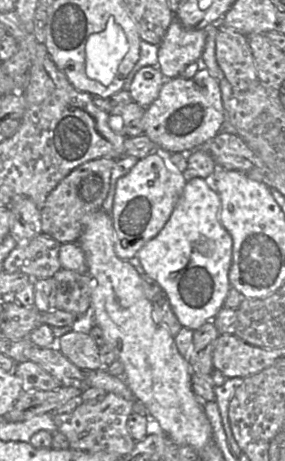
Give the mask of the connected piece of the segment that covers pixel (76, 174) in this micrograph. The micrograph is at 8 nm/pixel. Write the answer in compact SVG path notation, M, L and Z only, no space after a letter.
M97 158L79 165L66 175L49 193L41 207L42 233L61 244L77 242L82 232L83 216L103 207L115 162L111 158Z

